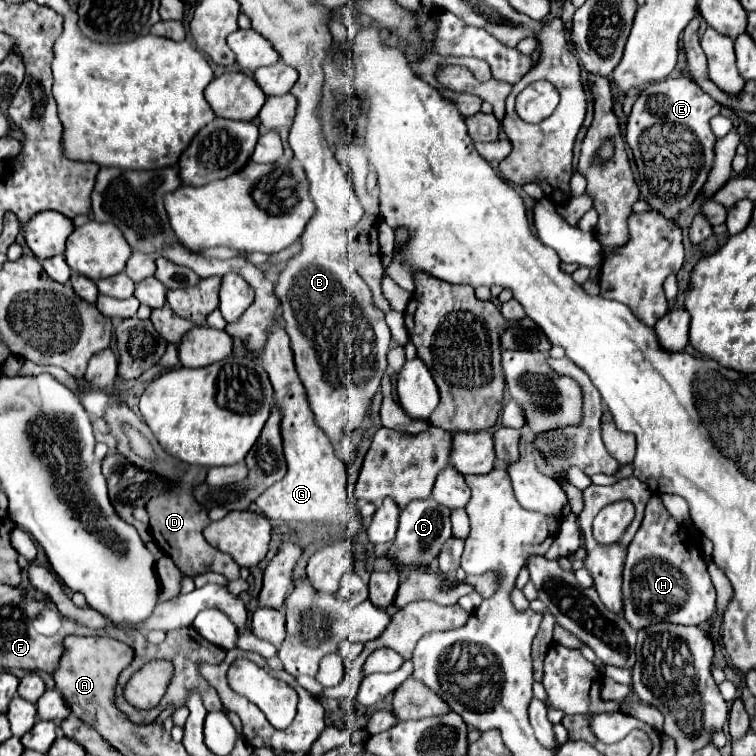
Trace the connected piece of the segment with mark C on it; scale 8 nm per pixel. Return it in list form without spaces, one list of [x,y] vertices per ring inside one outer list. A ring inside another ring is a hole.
[[[433,498],[427,500],[413,500],[407,508],[401,510],[399,528],[393,546],[387,550],[387,556],[393,558],[397,564],[413,564],[413,566],[431,566],[439,554],[443,542],[451,536],[451,520],[449,508],[437,504]]]

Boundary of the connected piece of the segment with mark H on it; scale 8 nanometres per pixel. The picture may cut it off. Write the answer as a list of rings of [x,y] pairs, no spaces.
[[[653,494],[647,502],[641,528],[627,548],[623,568],[623,618],[635,630],[655,622],[701,626],[699,622],[709,620],[715,610],[715,588],[697,546],[695,536],[667,514],[659,496]]]

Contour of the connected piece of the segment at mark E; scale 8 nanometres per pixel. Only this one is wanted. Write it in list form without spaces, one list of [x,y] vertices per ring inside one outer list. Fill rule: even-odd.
[[[685,76],[653,82],[637,92],[625,140],[633,150],[639,170],[641,194],[651,208],[663,212],[667,218],[685,210],[707,182],[717,142],[709,120],[719,112],[721,106]]]

